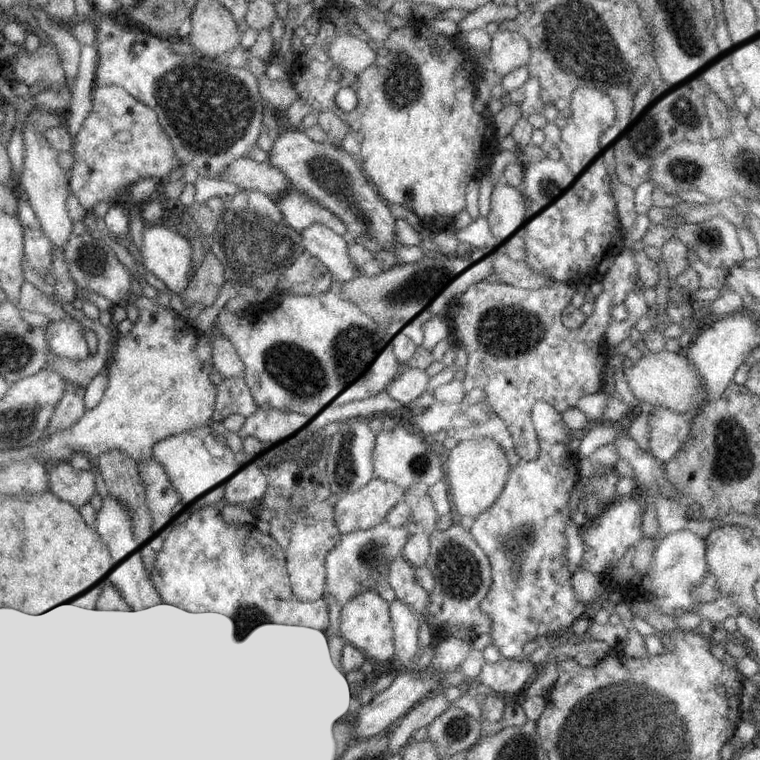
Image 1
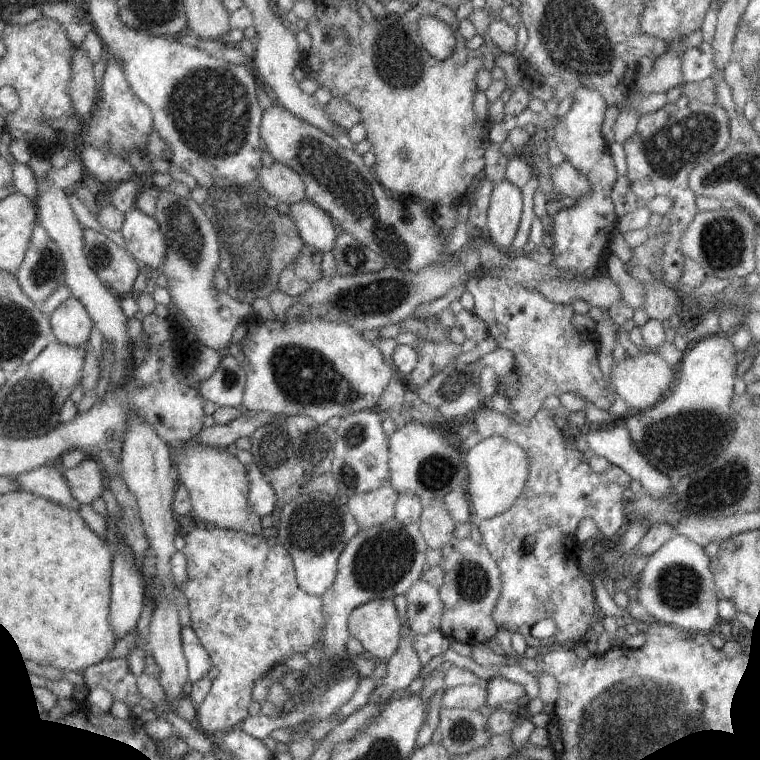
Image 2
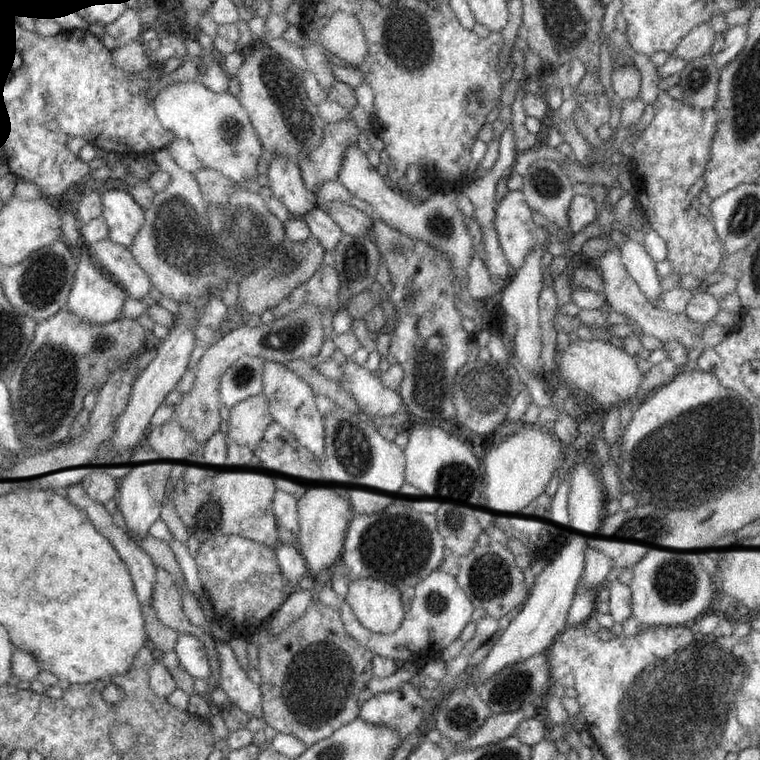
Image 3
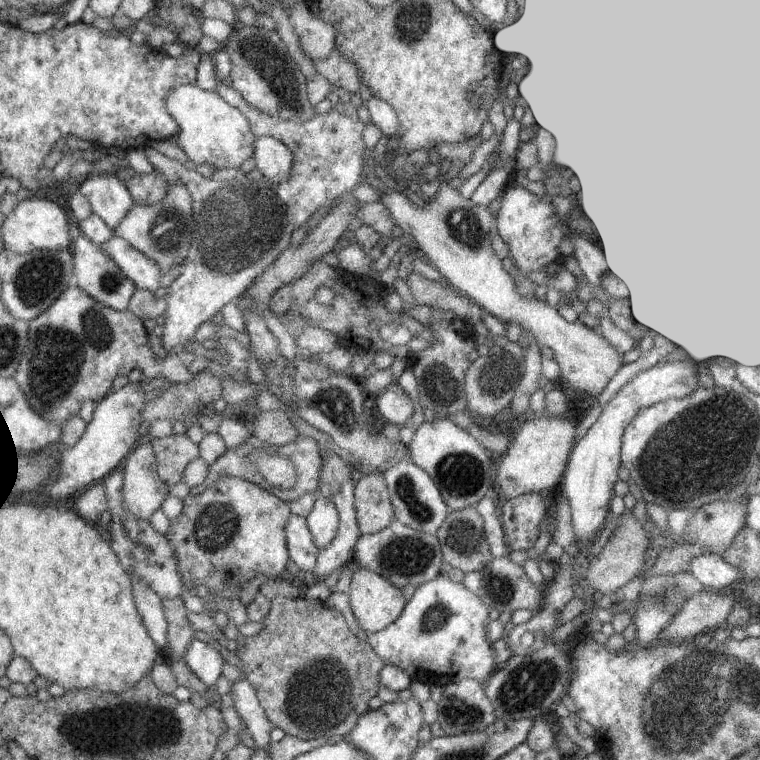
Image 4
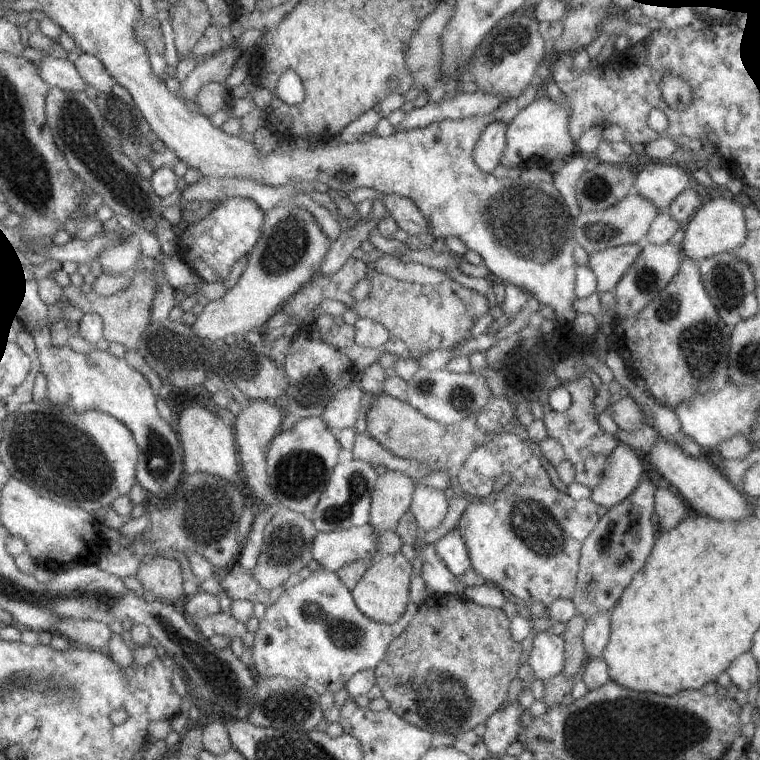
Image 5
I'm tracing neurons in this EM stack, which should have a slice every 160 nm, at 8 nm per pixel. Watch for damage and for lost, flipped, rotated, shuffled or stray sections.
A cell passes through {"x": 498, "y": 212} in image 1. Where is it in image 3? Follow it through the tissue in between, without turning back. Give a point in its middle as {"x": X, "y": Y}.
{"x": 518, "y": 235}

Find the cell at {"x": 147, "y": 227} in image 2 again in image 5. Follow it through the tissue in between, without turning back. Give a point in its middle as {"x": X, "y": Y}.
{"x": 661, "y": 182}

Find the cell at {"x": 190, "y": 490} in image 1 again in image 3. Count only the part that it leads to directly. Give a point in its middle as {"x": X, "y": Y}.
{"x": 239, "y": 501}

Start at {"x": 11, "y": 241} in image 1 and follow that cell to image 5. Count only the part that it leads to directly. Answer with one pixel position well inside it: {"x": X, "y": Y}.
{"x": 719, "y": 227}

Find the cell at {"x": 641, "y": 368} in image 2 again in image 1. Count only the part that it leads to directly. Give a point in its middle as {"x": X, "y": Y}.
{"x": 669, "y": 379}

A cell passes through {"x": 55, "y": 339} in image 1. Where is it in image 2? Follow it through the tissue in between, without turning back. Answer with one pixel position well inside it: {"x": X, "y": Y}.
{"x": 71, "y": 325}

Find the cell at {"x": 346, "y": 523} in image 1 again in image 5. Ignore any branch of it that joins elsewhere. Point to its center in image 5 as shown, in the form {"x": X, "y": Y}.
{"x": 393, "y": 493}

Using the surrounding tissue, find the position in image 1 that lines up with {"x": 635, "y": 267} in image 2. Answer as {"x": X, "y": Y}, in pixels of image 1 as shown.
{"x": 628, "y": 258}

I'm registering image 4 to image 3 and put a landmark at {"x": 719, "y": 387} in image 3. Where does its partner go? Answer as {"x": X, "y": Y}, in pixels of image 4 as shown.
{"x": 720, "y": 380}

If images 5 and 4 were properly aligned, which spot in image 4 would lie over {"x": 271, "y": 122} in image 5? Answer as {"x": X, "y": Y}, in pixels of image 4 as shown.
{"x": 488, "y": 122}

